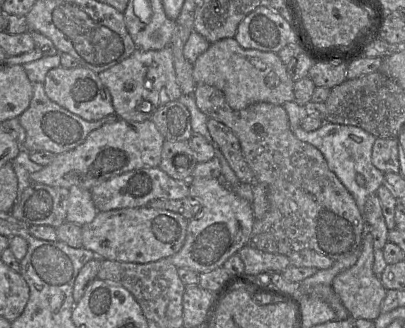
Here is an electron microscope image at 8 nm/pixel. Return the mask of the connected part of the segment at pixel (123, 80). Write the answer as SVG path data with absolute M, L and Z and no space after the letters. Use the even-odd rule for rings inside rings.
M166 46L161 50L143 51L136 49L128 58L100 72L98 76L110 92L114 114L119 119L127 121L143 122L151 120L153 112L158 107L179 100L183 95L177 82L173 50L170 46ZM126 84L131 84L132 90L126 90ZM143 101L148 101L152 104L150 112L143 112L138 109L138 106Z

